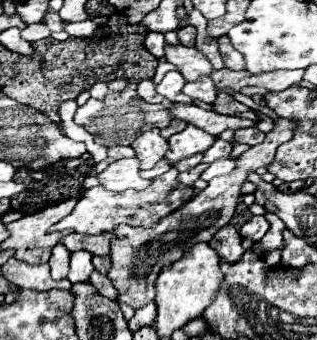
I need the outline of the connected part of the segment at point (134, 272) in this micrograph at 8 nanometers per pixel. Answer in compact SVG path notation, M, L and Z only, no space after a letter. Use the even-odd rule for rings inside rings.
M280 118L276 128L266 134L266 140L262 144L252 146L236 160L236 168L230 176L220 176L210 180L202 192L198 192L192 200L188 200L182 208L178 208L170 216L162 218L154 228L132 228L132 226L120 224L114 230L116 240L110 252L112 268L108 272L108 278L114 282L114 286L120 292L118 302L126 302L132 308L142 308L148 302L152 302L156 292L154 282L162 266L168 266L178 258L182 258L186 248L192 248L198 242L210 242L214 234L230 222L232 214L236 212L238 200L242 196L240 188L248 180L248 174L258 170L260 166L268 166L274 160L276 148L292 138L292 130L294 130L294 122Z

